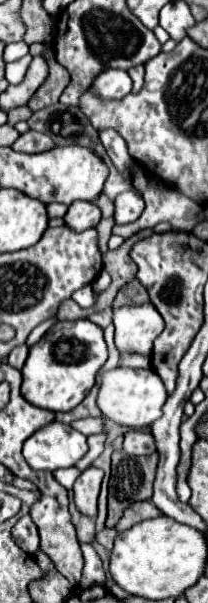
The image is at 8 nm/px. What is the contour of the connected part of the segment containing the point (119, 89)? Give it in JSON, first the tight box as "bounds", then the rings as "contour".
{"bounds":[91,69,131,101],"contour":[[[105,69],[105,73],[101,73],[91,89],[103,99],[103,101],[119,101],[123,99],[127,93],[131,93],[131,79],[127,77],[125,71],[121,69]]]}

